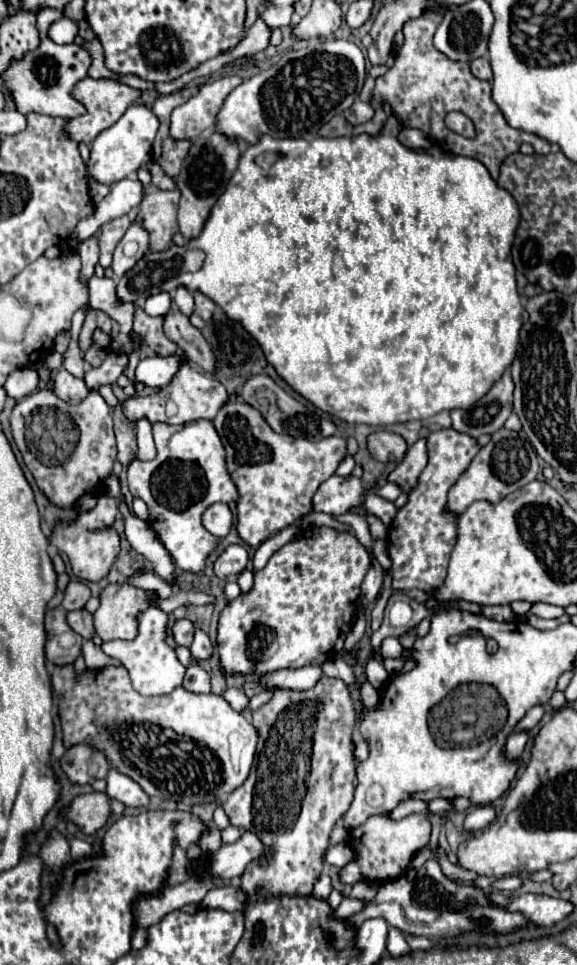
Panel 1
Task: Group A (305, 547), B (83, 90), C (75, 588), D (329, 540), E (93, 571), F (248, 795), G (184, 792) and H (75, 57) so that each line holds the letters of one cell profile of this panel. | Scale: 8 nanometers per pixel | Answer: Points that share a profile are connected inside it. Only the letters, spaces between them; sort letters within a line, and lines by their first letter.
A D
B
C
E
F
G
H

